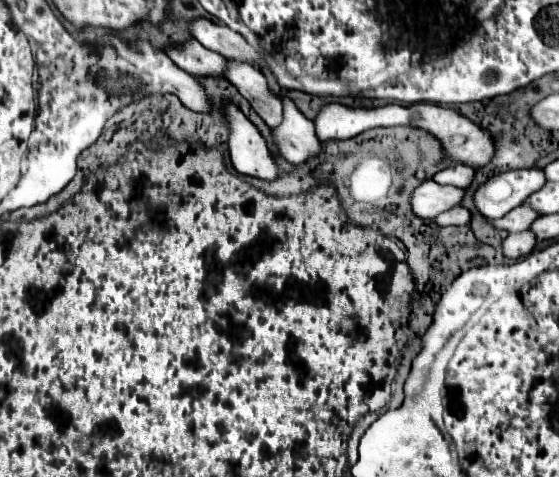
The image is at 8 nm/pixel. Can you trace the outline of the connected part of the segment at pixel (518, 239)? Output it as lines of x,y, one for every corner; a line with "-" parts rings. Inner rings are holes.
522,231
506,237
506,241
502,243
502,253
510,259
518,259
532,253
534,247
536,247
536,235
532,231

